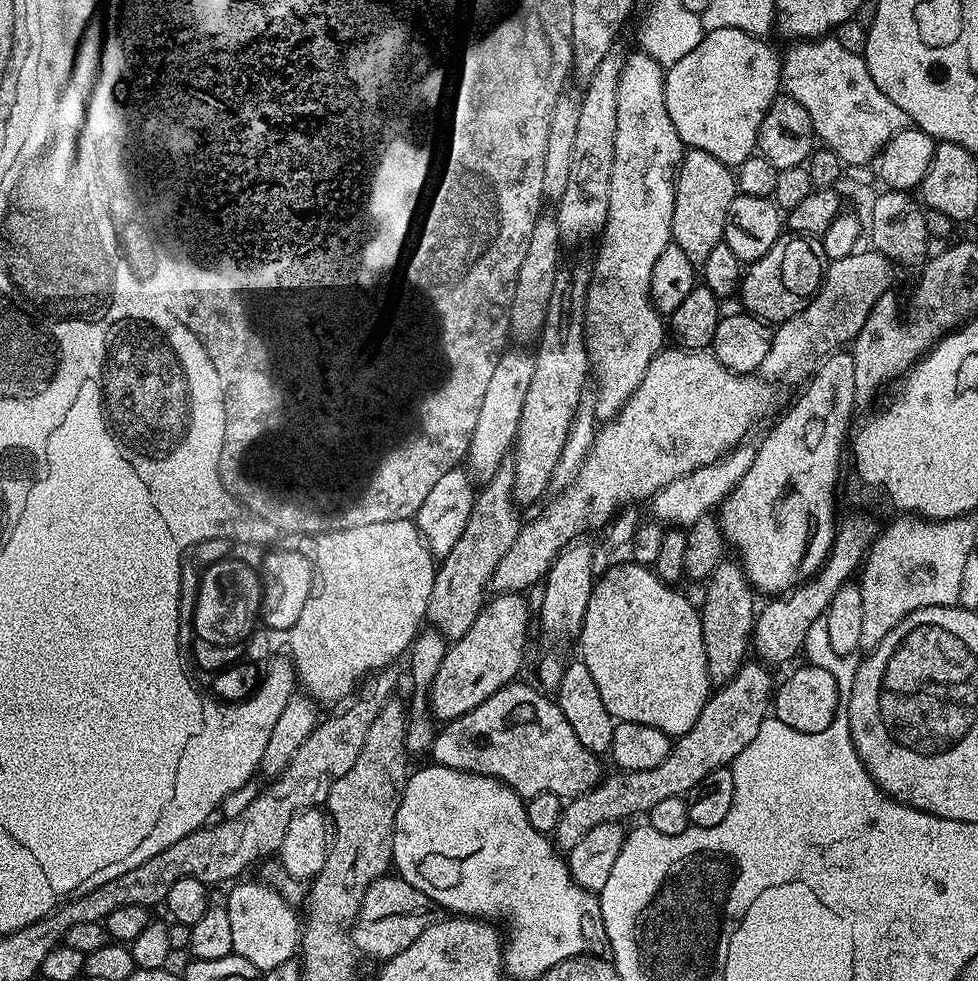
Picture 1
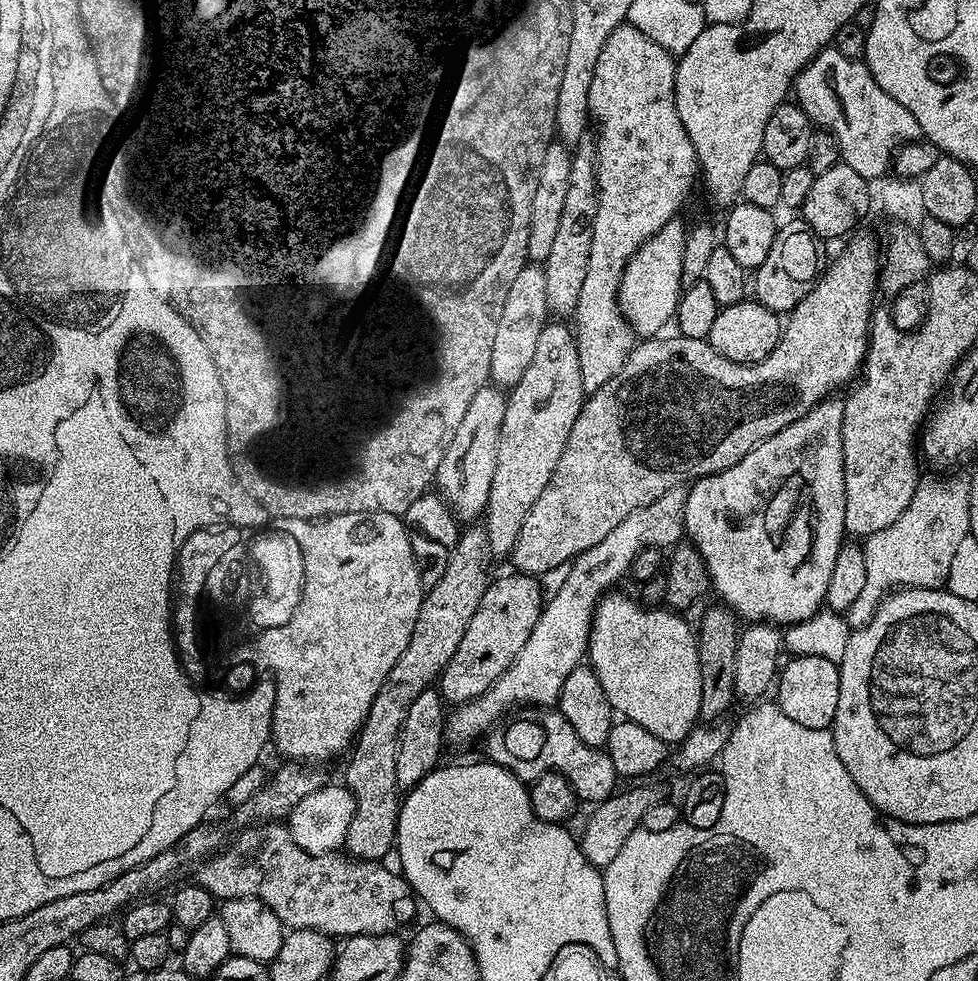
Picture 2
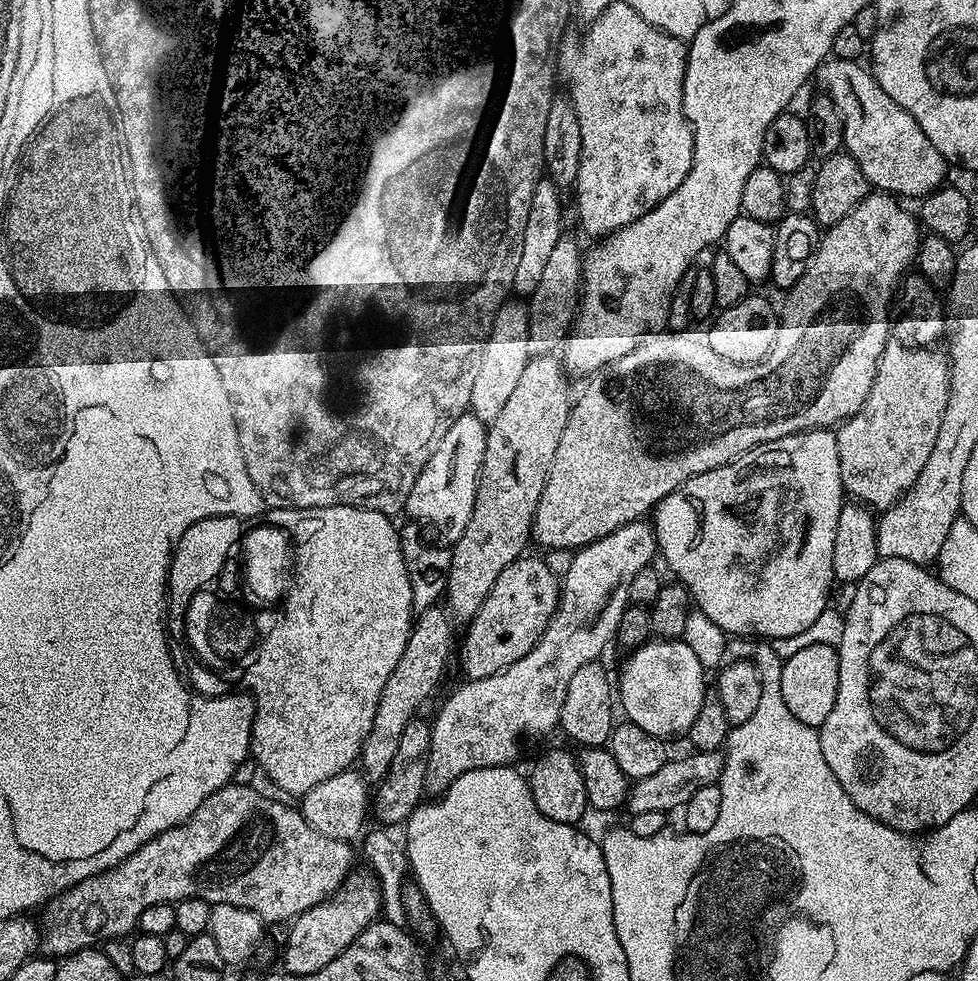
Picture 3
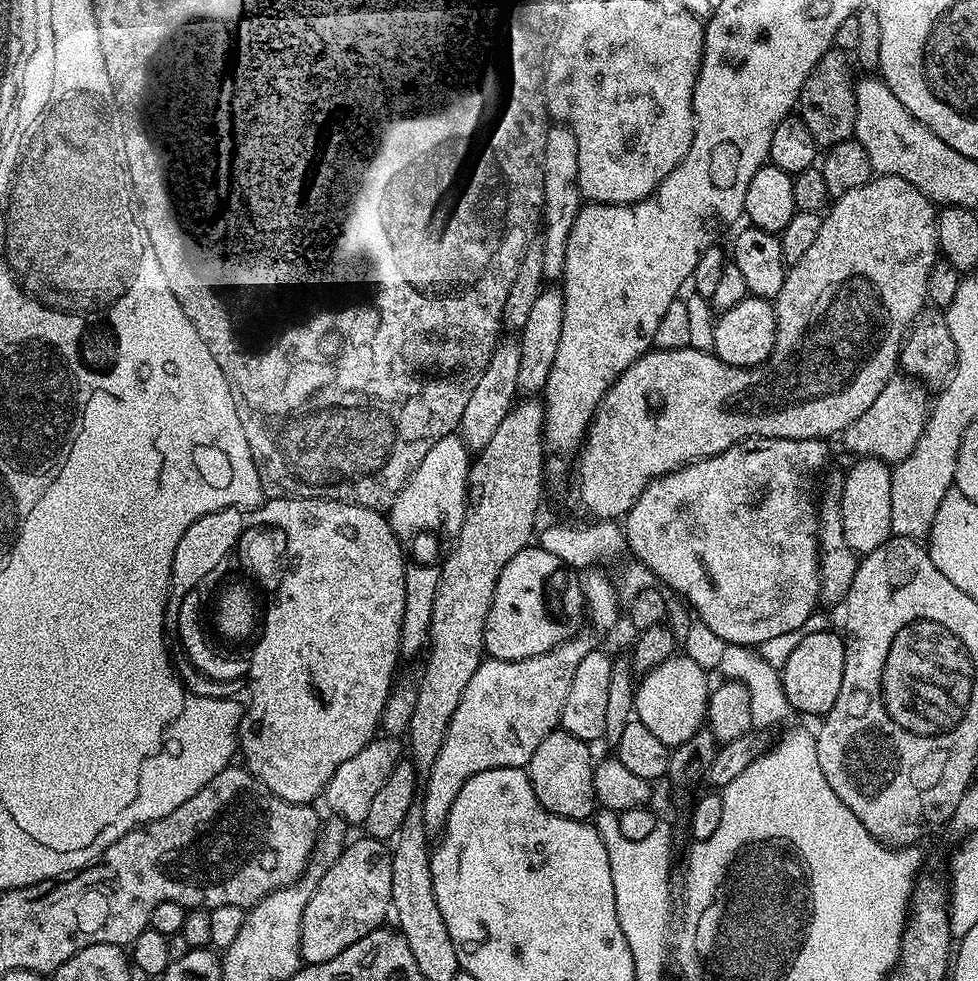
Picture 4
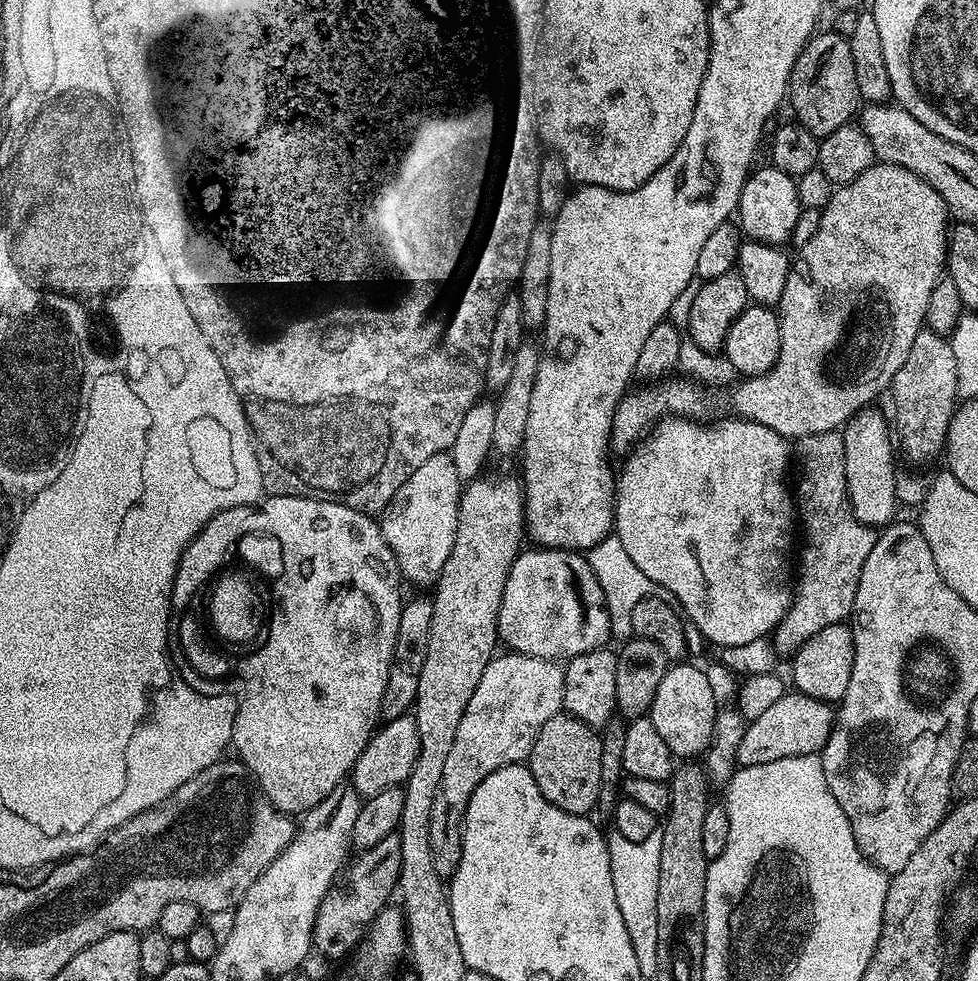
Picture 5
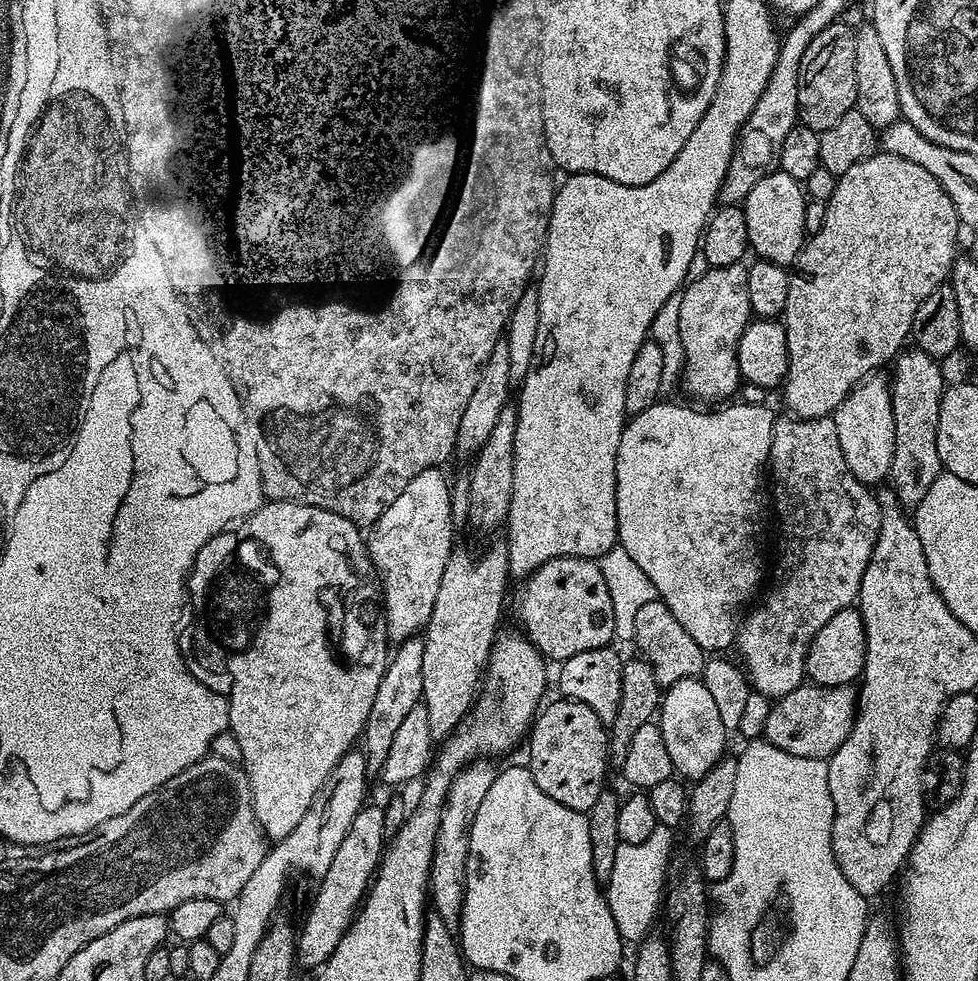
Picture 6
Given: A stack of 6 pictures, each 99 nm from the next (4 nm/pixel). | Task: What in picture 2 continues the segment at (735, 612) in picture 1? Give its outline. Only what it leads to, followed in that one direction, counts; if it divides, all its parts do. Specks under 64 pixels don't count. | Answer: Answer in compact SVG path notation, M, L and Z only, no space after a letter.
M708 608L698 624L698 666L702 670L702 702L700 703L700 720L705 724L723 721L732 700L737 699L734 690L734 669L738 659L738 642L740 641L741 625L731 608Z

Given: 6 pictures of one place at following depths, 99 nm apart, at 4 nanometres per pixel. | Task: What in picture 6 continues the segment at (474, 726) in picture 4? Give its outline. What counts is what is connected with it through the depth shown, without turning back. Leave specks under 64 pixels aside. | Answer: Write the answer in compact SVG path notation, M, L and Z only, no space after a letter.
M484 758L477 759L467 768L461 768L454 778L446 802L440 807L438 834L432 846L432 872L428 875L430 902L436 906L435 915L440 916L442 922L453 930L460 927L464 905L466 862L470 858L470 830L474 826L474 814L478 814L478 806L482 806L482 798L486 798L486 790L490 790L498 771L497 765L487 762Z

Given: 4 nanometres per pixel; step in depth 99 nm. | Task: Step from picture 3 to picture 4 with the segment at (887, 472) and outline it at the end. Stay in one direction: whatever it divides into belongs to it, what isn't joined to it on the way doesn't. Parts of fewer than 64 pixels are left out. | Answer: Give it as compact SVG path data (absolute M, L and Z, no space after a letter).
M897 374L882 386L882 394L874 398L870 410L858 418L842 434L842 441L855 455L860 458L875 458L895 466L906 459L918 446L924 428L928 425L930 411L929 389L919 380L912 379L907 374Z

